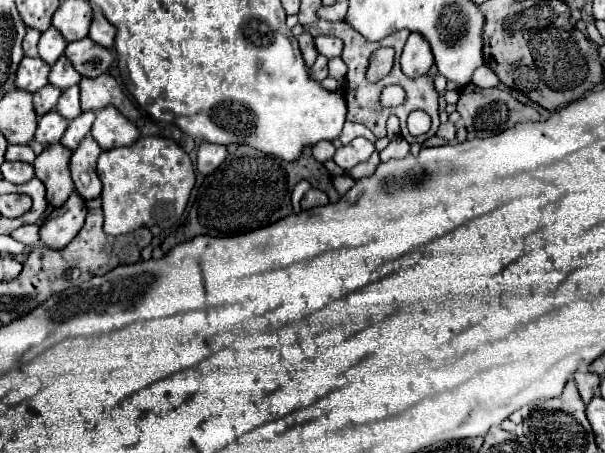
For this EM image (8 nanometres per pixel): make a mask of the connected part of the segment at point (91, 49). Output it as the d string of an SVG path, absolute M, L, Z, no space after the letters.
M83 38L67 44L65 56L71 60L75 70L87 78L97 78L99 74L107 72L117 58L113 50L95 44L91 38Z

